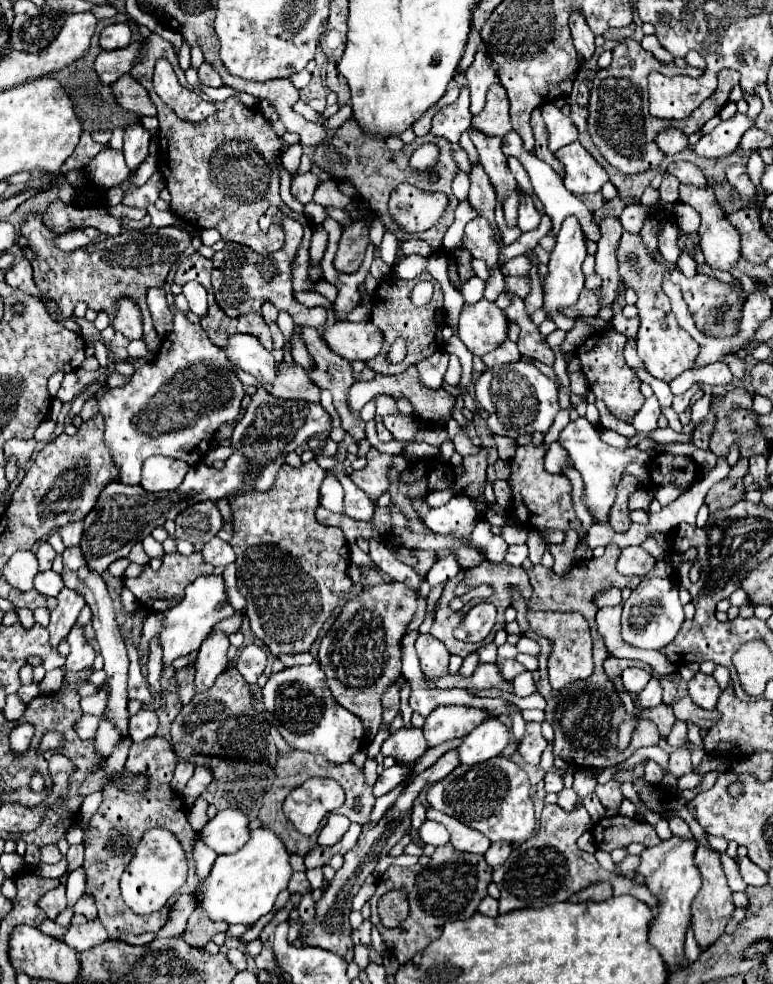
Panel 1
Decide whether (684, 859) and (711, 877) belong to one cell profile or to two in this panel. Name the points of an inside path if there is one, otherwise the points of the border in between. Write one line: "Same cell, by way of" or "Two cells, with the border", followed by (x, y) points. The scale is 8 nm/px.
Two cells, with the border (690, 925), (691, 906), (694, 897), (696, 897), (702, 886), (701, 873), (697, 863), (694, 861), (695, 852), (699, 844)

